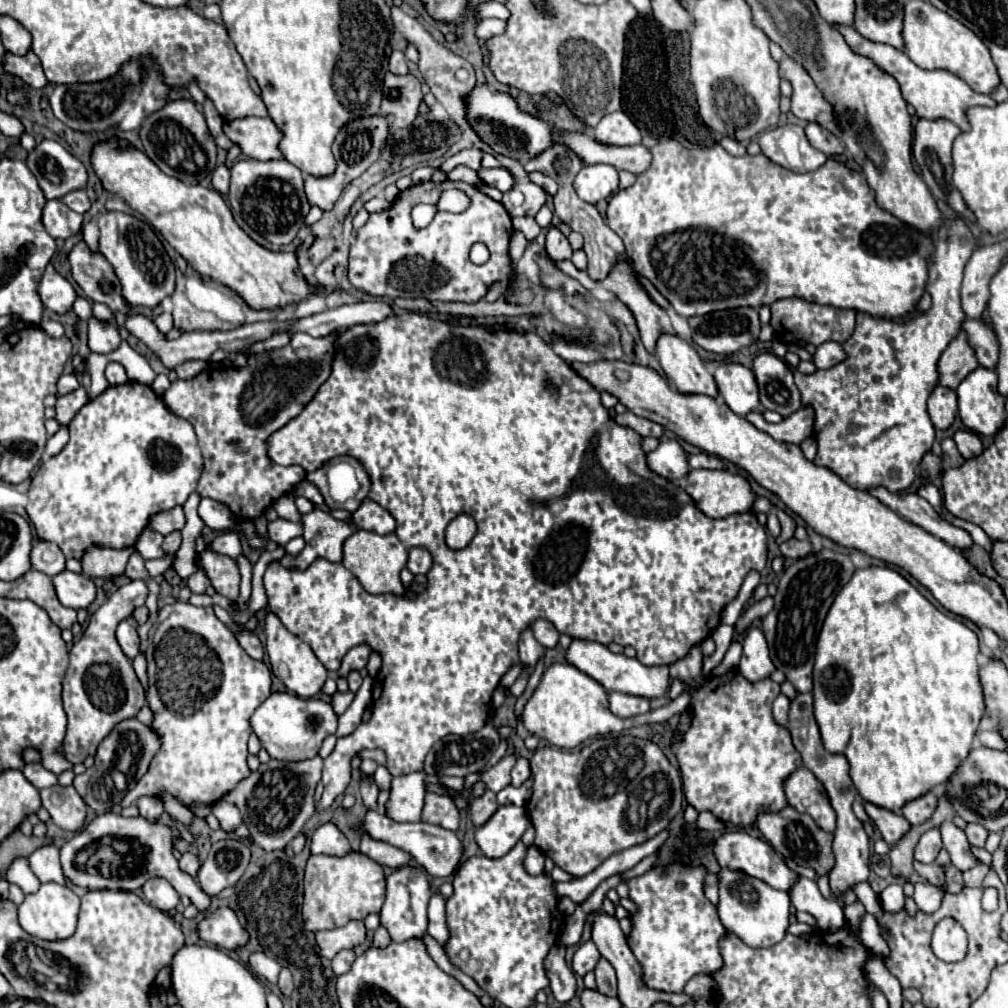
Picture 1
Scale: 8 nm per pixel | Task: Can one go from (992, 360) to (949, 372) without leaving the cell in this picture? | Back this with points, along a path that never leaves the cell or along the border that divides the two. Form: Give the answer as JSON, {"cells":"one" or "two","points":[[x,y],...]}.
{"cells":"two","points":[[961,330],[964,330],[964,332],[966,332],[966,334],[968,335],[969,343],[974,347],[980,366]]}

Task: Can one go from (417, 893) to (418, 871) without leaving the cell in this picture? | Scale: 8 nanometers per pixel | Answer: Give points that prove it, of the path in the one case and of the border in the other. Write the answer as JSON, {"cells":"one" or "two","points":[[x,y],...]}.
{"cells":"one","points":[[420,882]]}

